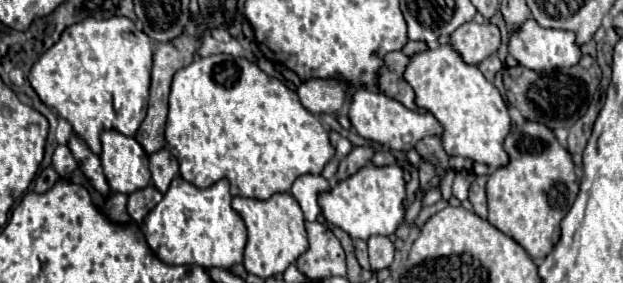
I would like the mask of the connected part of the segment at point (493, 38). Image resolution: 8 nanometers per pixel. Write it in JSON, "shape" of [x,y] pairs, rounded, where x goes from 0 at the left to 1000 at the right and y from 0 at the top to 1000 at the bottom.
{"shape":[[[751,74],[745,81],[742,95],[735,95],[726,124],[722,124],[722,145],[726,145],[726,166],[742,194],[742,208],[754,230],[767,230],[774,208],[793,194],[803,166],[803,102],[790,81],[761,81],[761,74]]]}

